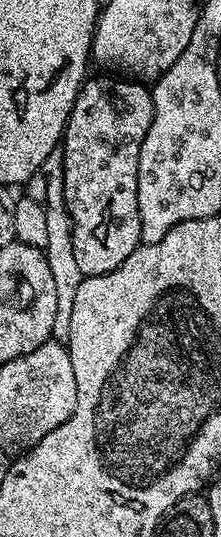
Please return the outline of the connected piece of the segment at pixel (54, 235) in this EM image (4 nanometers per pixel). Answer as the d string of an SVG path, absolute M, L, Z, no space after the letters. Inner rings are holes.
M57 151L52 153L46 160L44 173L40 178L46 185L42 188L40 199L42 205L46 207L46 217L48 218L48 246L44 251L48 258L48 266L52 270L52 279L56 282L56 322L54 323L54 336L59 341L66 342L70 339L72 302L76 302L76 290L80 290L80 282L84 277L79 264L76 263L76 254L72 246L70 212L66 209L66 199L64 198L62 158L63 153Z

